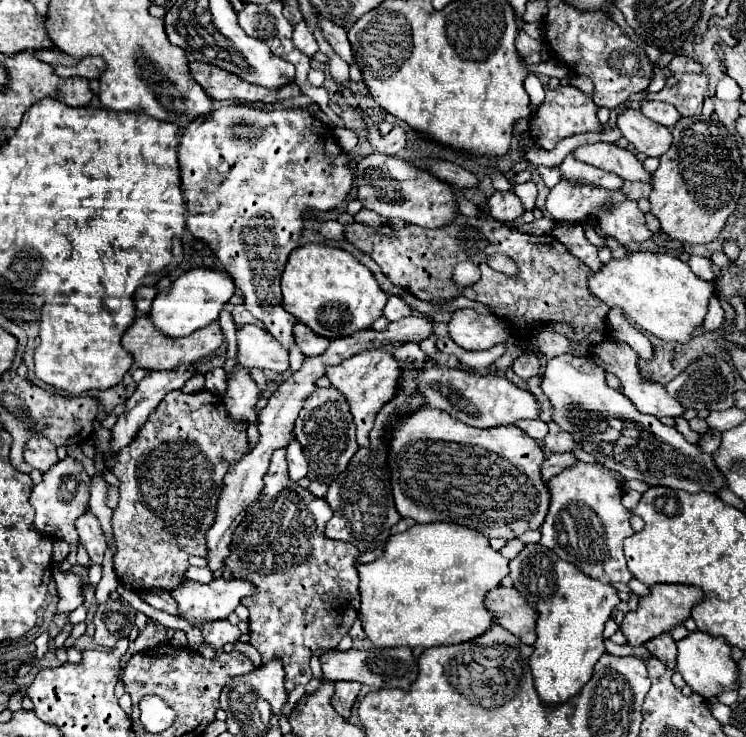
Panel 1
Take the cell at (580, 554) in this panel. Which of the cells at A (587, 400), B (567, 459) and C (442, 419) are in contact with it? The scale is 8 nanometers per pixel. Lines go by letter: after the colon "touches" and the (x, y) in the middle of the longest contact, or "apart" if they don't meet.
A: touches (609, 468)
B: touches (561, 472)
C: touches (548, 506)

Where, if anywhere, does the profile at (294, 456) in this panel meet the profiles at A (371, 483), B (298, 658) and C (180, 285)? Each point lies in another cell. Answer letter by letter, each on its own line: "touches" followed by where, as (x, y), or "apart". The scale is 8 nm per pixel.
A: apart
B: touches (286, 468)
C: apart

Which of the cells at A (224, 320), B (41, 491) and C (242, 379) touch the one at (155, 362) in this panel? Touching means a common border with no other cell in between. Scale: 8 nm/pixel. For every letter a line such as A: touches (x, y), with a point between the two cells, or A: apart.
A: touches (221, 331)
B: apart
C: apart

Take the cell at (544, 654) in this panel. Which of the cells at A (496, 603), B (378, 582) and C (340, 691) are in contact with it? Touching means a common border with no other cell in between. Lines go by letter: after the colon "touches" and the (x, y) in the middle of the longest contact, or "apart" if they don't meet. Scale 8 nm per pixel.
A: touches (532, 608)
B: touches (508, 569)
C: apart

